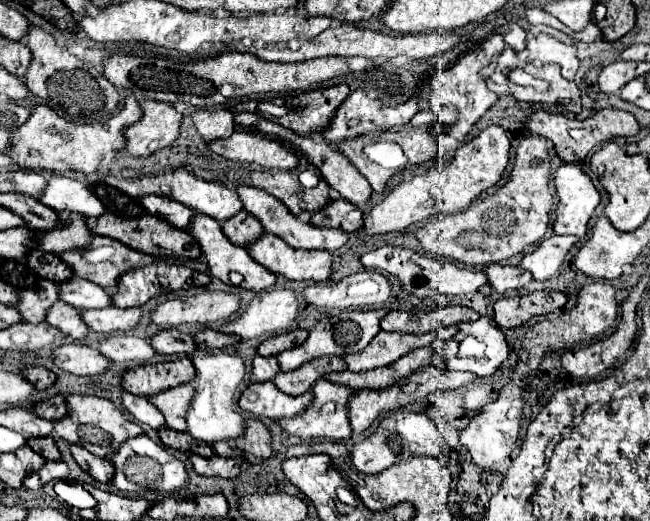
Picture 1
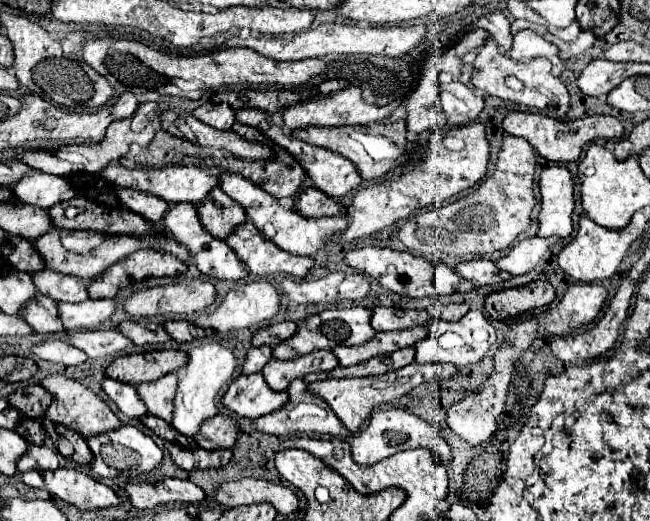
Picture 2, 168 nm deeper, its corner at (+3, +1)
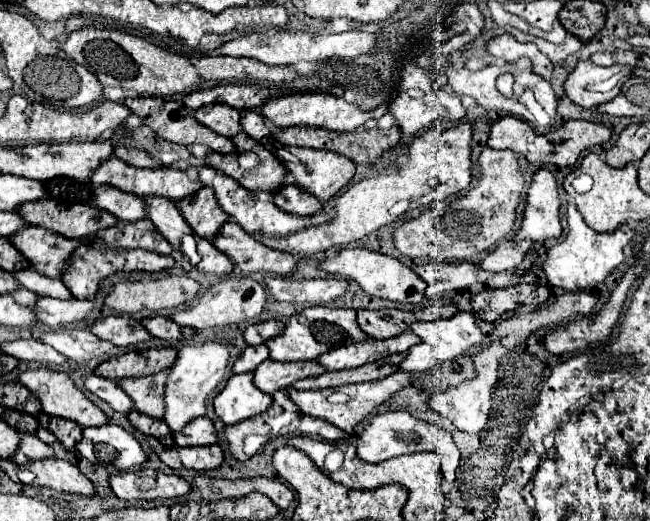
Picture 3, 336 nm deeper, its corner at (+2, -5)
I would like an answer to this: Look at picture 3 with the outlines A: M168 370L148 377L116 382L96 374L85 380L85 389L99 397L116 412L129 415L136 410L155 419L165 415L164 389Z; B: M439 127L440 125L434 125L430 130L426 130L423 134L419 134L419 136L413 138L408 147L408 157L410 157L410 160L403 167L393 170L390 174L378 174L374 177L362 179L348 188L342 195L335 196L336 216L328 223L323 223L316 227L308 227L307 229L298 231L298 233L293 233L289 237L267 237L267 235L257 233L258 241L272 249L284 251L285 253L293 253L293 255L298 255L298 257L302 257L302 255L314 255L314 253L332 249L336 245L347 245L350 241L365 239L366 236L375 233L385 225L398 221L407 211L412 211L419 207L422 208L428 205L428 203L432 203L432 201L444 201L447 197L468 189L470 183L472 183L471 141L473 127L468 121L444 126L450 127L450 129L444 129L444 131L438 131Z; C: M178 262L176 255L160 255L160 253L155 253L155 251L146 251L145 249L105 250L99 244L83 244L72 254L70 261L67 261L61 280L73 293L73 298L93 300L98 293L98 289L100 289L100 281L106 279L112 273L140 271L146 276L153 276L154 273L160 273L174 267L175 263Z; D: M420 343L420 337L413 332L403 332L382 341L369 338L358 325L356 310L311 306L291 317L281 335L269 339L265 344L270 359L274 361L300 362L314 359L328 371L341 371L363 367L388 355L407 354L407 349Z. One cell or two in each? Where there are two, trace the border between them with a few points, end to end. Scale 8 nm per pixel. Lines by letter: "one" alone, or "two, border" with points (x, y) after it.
A: two, border (119, 382), (119, 386), (133, 402), (135, 409)
B: one
C: one
D: two, border (369, 338), (332, 348), (314, 359)

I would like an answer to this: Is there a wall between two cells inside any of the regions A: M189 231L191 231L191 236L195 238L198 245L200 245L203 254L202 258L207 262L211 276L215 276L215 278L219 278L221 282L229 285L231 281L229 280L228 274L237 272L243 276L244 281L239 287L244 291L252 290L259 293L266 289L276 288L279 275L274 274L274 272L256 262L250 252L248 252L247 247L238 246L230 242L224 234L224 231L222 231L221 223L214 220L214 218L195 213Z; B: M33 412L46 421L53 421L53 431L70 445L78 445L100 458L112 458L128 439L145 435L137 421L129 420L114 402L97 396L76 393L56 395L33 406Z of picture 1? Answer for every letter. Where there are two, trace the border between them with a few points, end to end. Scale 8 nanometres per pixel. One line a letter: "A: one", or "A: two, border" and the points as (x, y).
A: one
B: two, border (66, 396), (67, 413), (63, 418), (53, 421)

